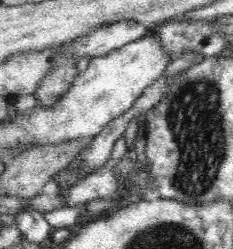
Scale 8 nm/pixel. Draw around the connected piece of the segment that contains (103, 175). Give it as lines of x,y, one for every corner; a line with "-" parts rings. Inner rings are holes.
121,136
115,141
106,165
79,180
67,191
65,205
70,207
82,206
97,198
112,198
119,191
120,186
117,177
115,177
114,168
121,161
126,150
126,139

